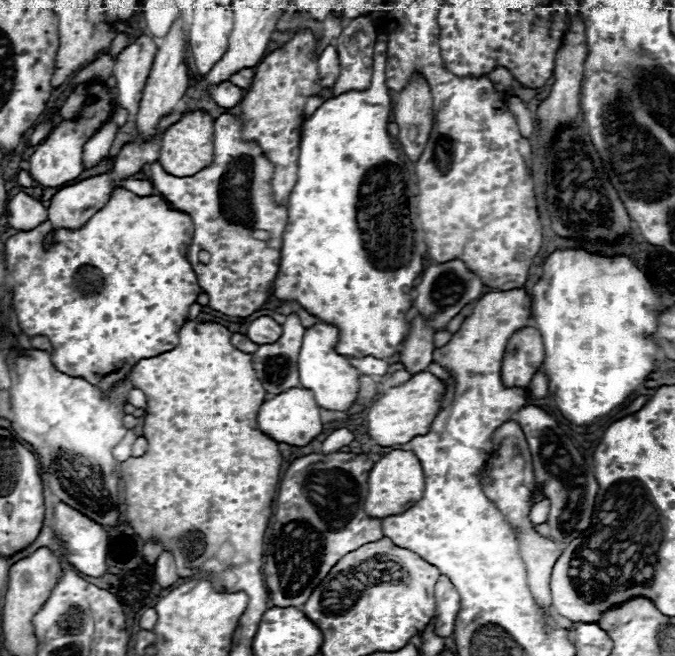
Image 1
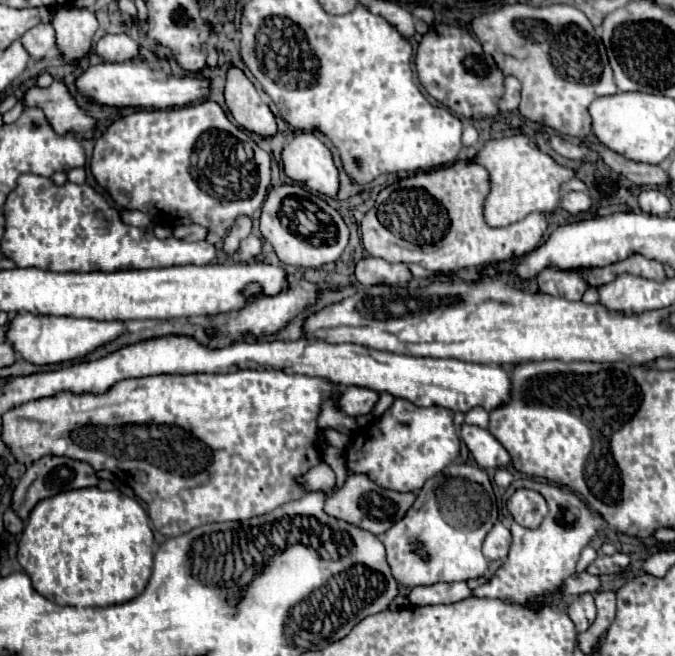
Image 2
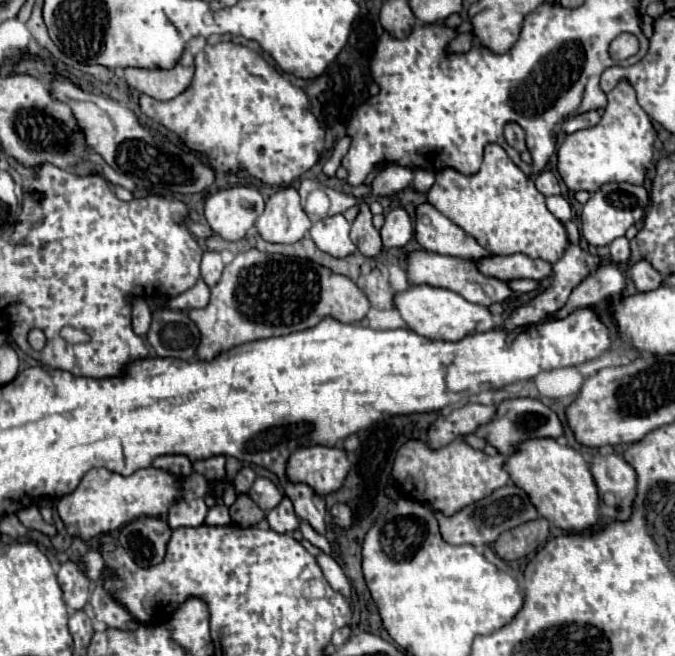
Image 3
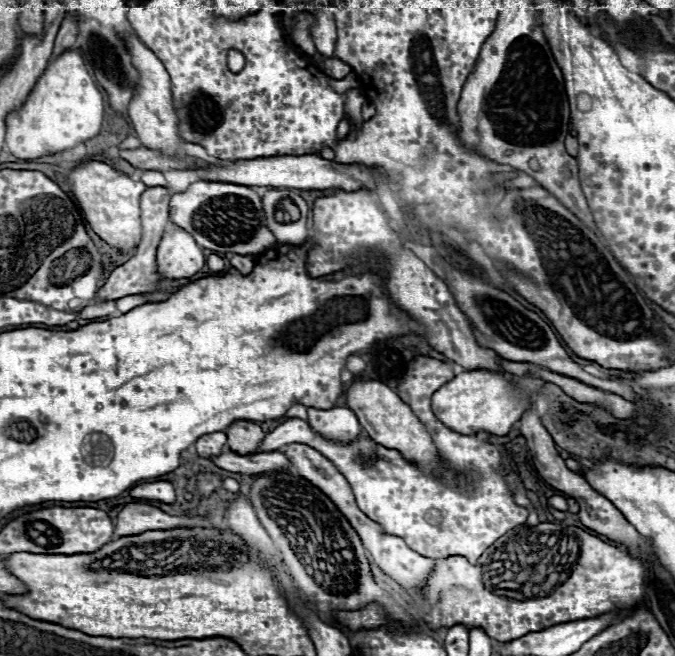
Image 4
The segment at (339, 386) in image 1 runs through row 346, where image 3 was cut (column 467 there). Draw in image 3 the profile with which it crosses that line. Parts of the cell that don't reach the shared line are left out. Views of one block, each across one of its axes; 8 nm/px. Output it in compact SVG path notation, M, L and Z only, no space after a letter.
M428 284L410 286L406 292L396 294L394 302L396 302L396 308L402 314L402 318L408 322L408 326L416 334L426 336L430 340L458 342L458 340L462 340L468 334L488 332L488 330L496 328L496 322L492 318L492 312L486 306L472 304L472 302L464 300L460 294L456 294L452 290L434 288L434 286L428 286Z

